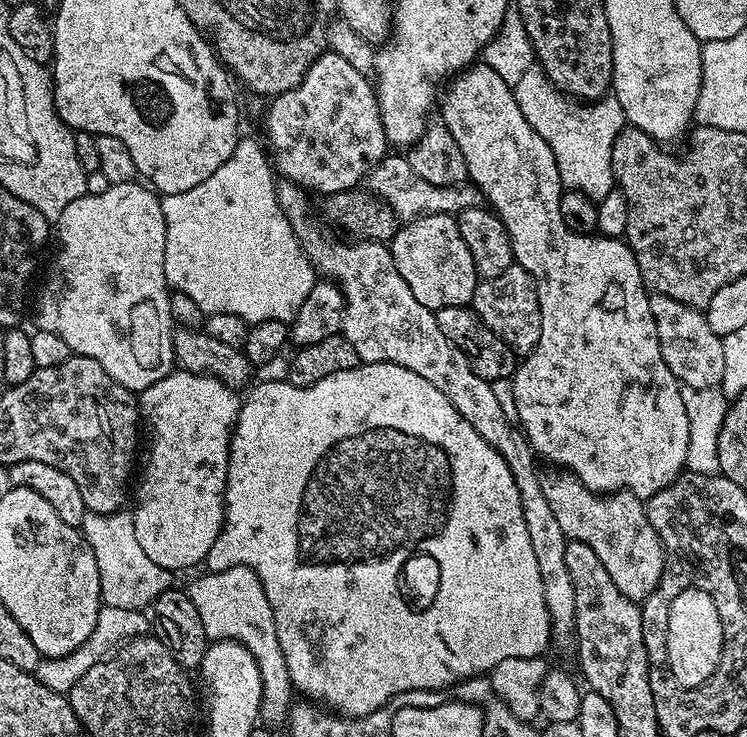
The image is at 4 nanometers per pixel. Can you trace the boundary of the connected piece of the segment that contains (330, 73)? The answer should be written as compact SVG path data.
M326 50L320 56L316 57L312 65L308 67L308 73L305 74L302 83L294 86L294 90L286 90L281 96L271 97L269 104L272 105L269 106L268 113L264 116L264 128L268 131L268 142L266 140L266 144L270 149L271 163L281 177L284 175L283 179L285 181L298 184L305 190L311 190L313 193L316 191L324 192L323 194L331 194L334 192L346 192L349 188L363 185L367 181L368 175L384 161L385 156L389 155L390 145L384 133L384 127L382 126L380 107L376 101L376 90L373 81L365 73L354 70L354 66L350 66L350 62L346 62L346 58L342 58L336 52Z

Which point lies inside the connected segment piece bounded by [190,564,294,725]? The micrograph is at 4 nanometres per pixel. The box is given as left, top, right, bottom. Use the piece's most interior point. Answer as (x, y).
(233, 605)

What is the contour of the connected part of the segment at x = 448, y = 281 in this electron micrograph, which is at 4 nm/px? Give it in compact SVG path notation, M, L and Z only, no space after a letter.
M447 212L418 216L401 223L390 241L394 266L414 298L430 309L446 306L468 306L474 298L478 283L474 258L462 234L458 234L455 215Z

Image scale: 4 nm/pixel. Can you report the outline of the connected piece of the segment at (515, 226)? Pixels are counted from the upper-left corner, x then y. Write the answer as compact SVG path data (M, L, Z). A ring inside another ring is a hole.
M477 62L465 68L448 86L448 93L445 96L443 93L442 96L444 109L441 110L439 119L444 127L450 130L450 134L454 134L454 142L458 142L458 146L462 150L462 158L466 158L468 180L483 192L485 201L506 226L512 243L513 261L523 266L532 275L533 282L536 283L538 310L542 318L542 326L540 333L536 336L534 350L519 361L516 375L511 377L514 402L517 403L515 419L518 421L524 437L530 442L530 446L541 461L549 460L552 464L561 464L564 467L561 469L567 470L592 492L611 494L626 491L641 498L654 495L659 488L674 483L676 477L681 475L686 462L686 446L690 442L690 422L686 418L686 406L682 406L682 394L680 393L682 385L670 370L670 366L666 366L666 358L662 358L662 346L658 346L658 326L654 326L654 314L650 314L650 302L648 301L650 292L644 287L644 279L638 270L638 262L634 258L634 254L623 239L599 234L591 236L578 234L564 225L560 213L562 185L558 166L554 162L554 150L550 150L550 146L546 146L546 142L542 139L542 134L538 134L538 130L534 130L534 126L530 126L530 122L526 122L526 118L522 118L522 110L518 110L513 85L505 82L485 62Z

